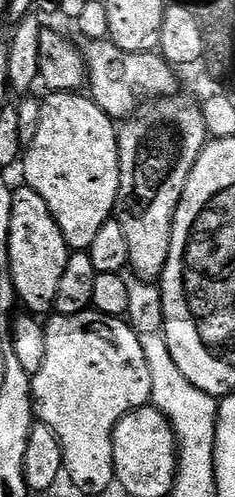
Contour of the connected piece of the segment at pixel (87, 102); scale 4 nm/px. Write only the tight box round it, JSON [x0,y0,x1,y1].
[23,92,119,251]

